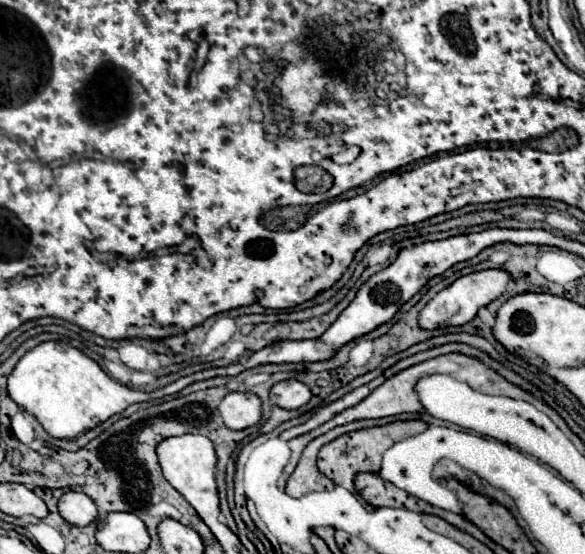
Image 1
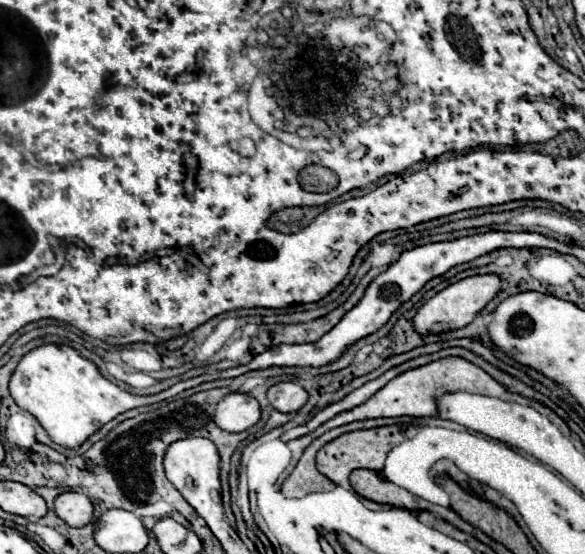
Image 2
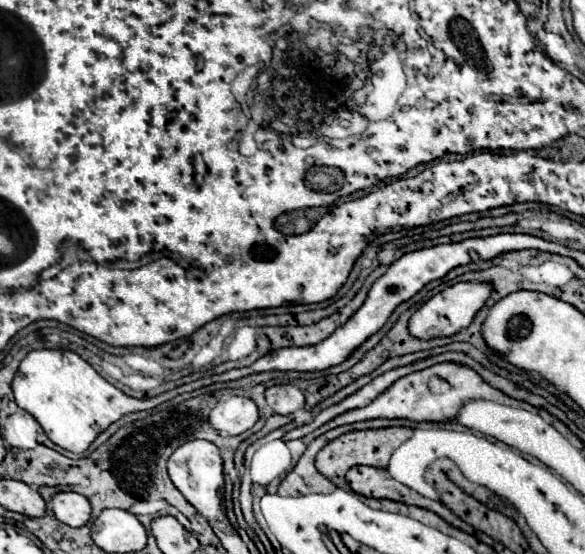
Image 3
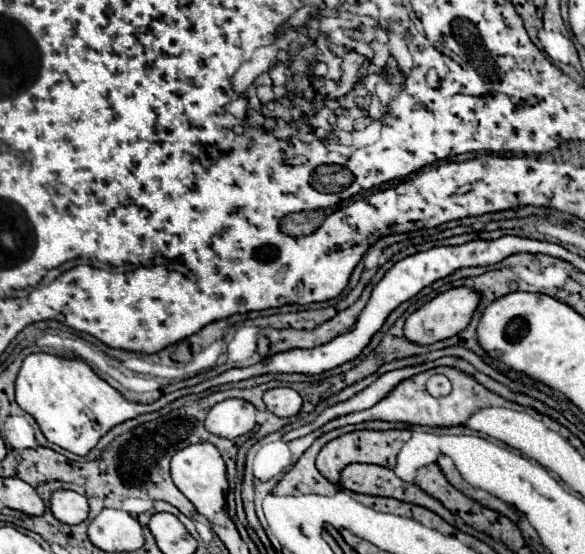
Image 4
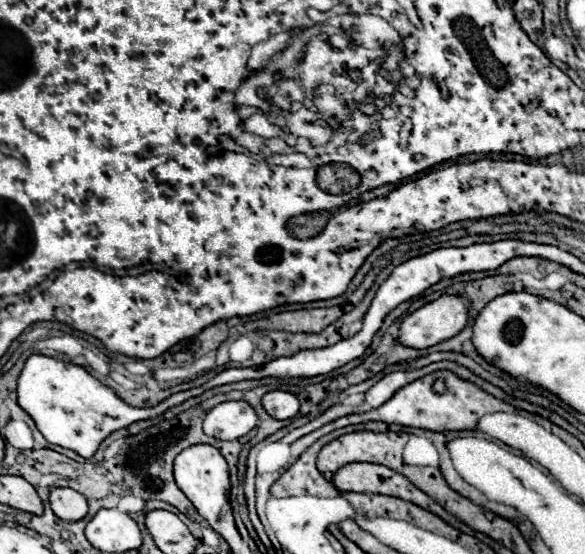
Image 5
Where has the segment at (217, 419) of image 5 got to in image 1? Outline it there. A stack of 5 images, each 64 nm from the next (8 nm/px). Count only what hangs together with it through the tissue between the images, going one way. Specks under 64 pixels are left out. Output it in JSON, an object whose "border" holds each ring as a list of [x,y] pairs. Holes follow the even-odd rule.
{"border":[[[228,392],[218,406],[222,422],[230,430],[244,430],[258,424],[262,416],[260,408],[262,402],[252,392]]]}

